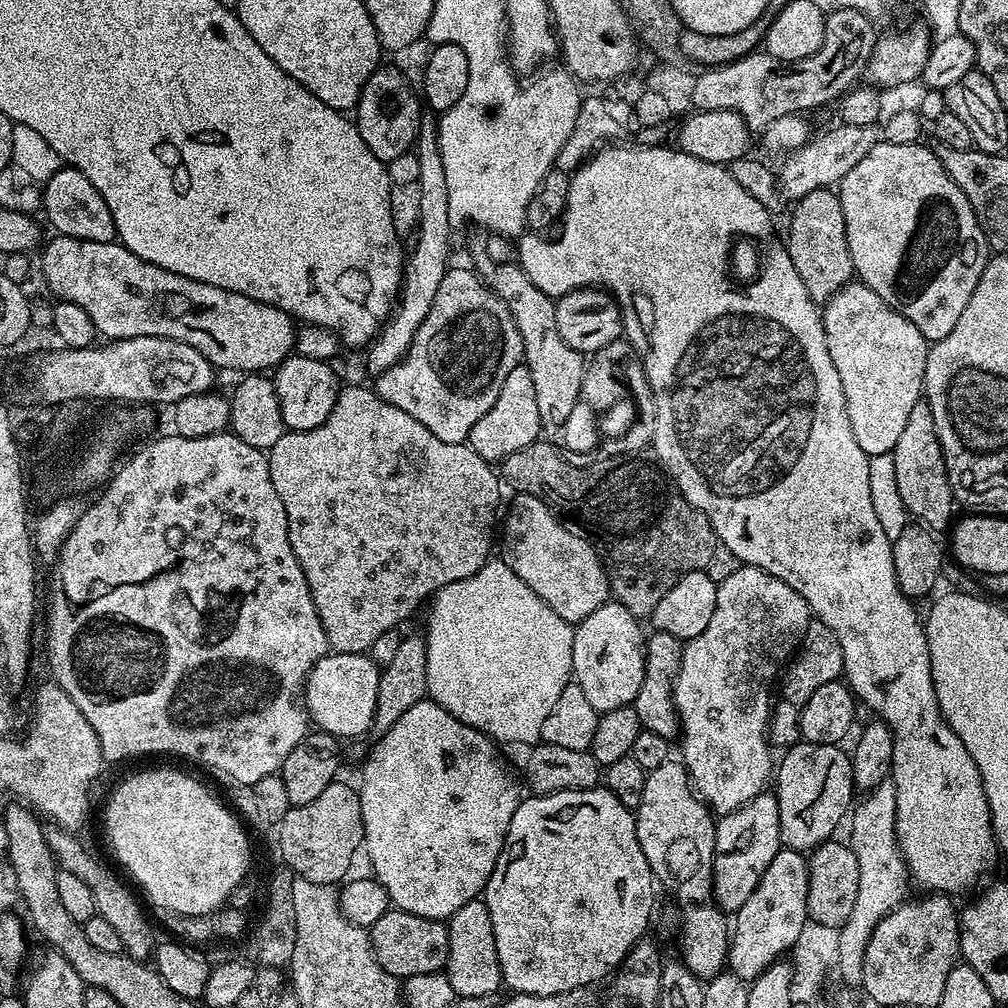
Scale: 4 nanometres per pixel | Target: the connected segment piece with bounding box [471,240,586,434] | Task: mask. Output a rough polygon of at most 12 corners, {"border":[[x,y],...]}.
{"border":[[472,244],[481,280],[510,310],[545,433],[582,400],[585,353],[558,334],[556,300],[519,263]]}

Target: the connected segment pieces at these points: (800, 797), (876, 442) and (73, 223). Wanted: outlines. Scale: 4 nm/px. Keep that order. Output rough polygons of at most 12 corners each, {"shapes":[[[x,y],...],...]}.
{"shapes":[[[797,742],[774,776],[780,842],[807,853],[853,807],[852,758]],[[874,290],[823,305],[858,446],[892,453],[929,341]],[[77,168],[43,181],[53,233],[116,240],[106,198]]]}

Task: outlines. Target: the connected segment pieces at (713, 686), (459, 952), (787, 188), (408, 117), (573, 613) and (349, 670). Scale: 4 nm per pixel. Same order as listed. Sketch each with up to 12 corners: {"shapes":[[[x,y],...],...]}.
{"shapes":[[[741,566],[672,686],[713,813],[769,787],[774,685],[813,618]],[[483,899],[446,925],[446,975],[457,997],[502,988]],[[836,124],[789,153],[781,197],[839,185],[881,141],[879,125]],[[381,66],[354,109],[362,142],[389,162],[413,151],[422,100]],[[517,495],[504,564],[567,624],[609,603],[592,541]],[[332,652],[310,670],[311,723],[332,736],[371,729],[381,669]]]}

